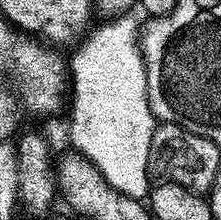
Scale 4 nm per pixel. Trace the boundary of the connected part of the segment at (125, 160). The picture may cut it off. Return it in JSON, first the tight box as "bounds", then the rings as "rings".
{"bounds":[68,16,156,199],"rings":[[[130,16],[103,21],[68,58],[72,79],[70,142],[116,192],[129,198],[145,199],[152,179],[146,175],[150,162],[150,145],[156,119],[146,100],[146,73],[139,48],[140,32]]]}

